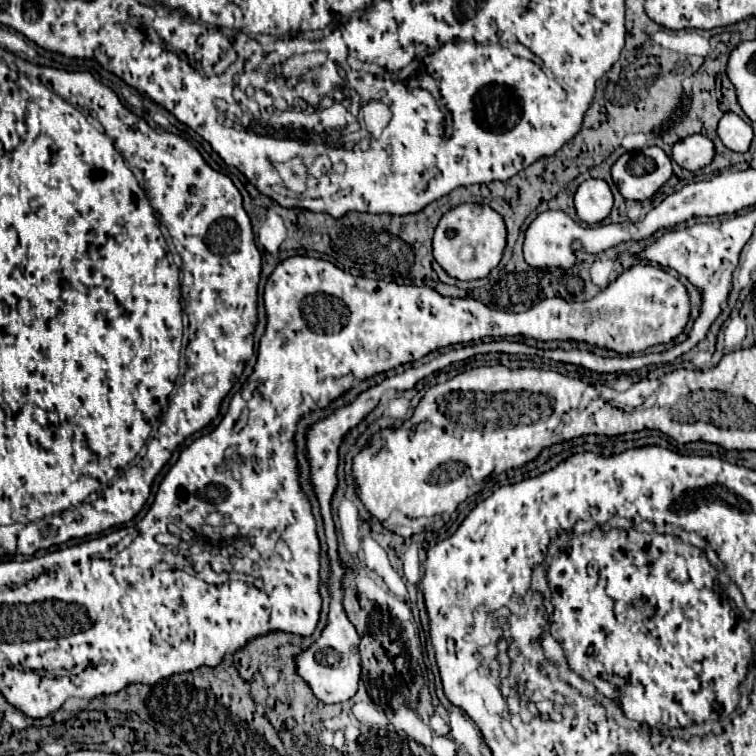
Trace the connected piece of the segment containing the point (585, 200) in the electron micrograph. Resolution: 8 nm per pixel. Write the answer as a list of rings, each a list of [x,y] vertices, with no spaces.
[[[587,179],[577,187],[573,203],[575,203],[577,217],[593,225],[609,215],[613,207],[613,195],[603,179]]]

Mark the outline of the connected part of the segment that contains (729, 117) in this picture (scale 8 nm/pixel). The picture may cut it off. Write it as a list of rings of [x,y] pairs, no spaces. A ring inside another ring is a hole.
[[[725,113],[717,125],[717,135],[727,149],[743,153],[751,145],[753,129],[739,115]]]

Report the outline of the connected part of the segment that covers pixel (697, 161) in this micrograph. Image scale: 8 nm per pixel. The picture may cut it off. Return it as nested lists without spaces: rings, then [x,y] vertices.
[[[703,135],[685,137],[679,143],[675,143],[671,149],[671,159],[687,171],[703,169],[713,161],[713,155],[715,155],[713,143]]]

